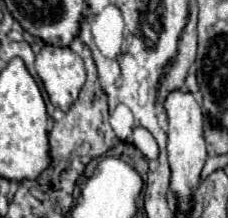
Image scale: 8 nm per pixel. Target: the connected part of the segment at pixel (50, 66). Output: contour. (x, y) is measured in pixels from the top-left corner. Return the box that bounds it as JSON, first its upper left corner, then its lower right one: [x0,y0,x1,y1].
[35,46,85,112]

